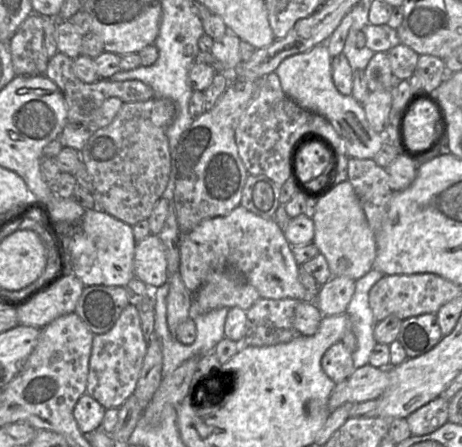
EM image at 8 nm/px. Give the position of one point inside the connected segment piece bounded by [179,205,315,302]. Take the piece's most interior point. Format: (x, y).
(256, 247)

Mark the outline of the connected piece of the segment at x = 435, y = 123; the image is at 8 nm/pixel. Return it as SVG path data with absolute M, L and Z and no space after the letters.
M430 100L416 103L404 122L404 135L411 149L422 149L434 143L438 136L440 114Z

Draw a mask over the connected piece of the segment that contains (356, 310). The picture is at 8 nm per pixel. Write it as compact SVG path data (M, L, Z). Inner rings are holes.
M371 269L356 280L354 294L345 312L349 318L350 330L357 339L357 349L352 353L355 369L369 364L370 355L376 345L374 327L377 321L369 305L369 291L383 276L380 271Z

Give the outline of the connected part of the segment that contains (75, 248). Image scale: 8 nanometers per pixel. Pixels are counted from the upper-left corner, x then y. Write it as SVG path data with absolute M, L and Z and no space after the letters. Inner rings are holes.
M85 209L83 216L68 235L71 257L71 269L68 268L68 272L72 272L85 286L125 287L135 277L136 241L132 227L101 209Z

